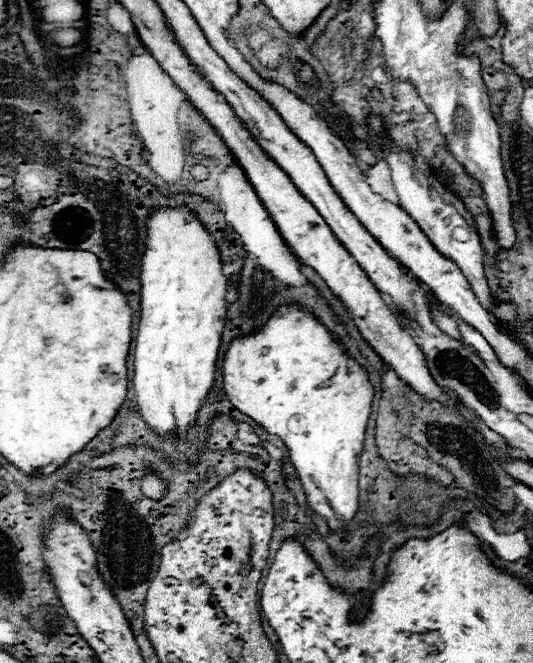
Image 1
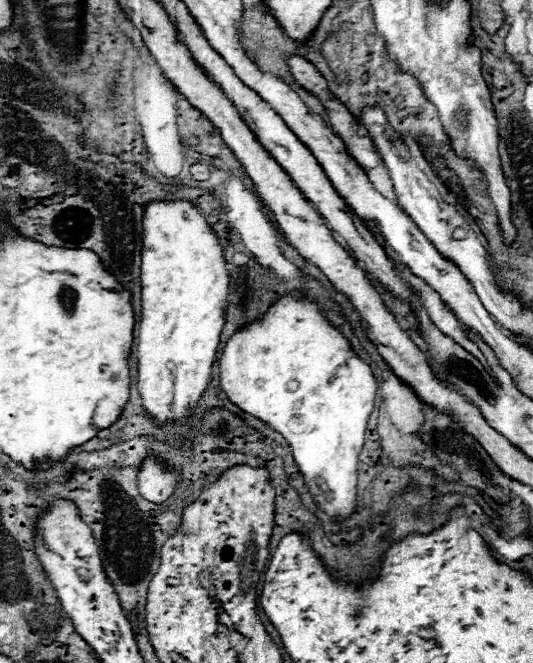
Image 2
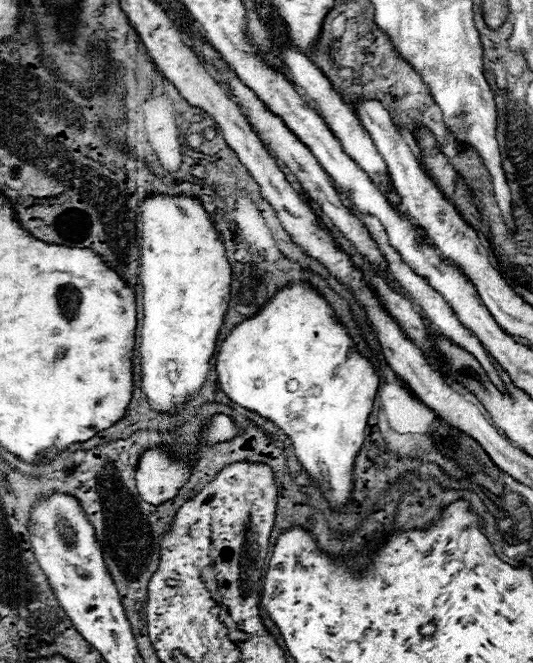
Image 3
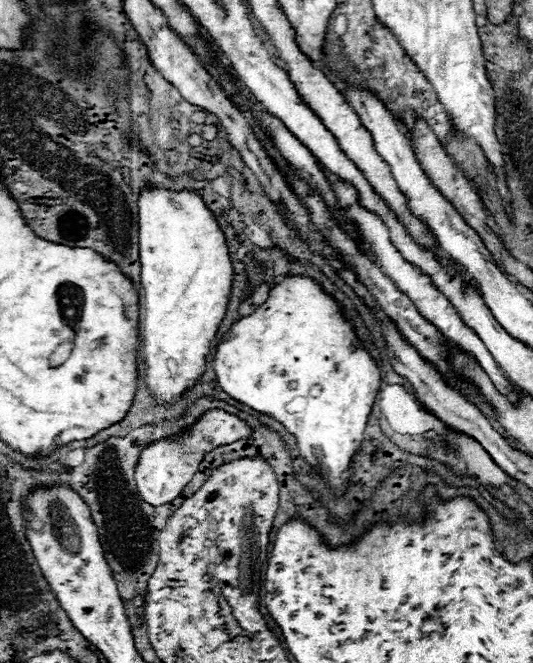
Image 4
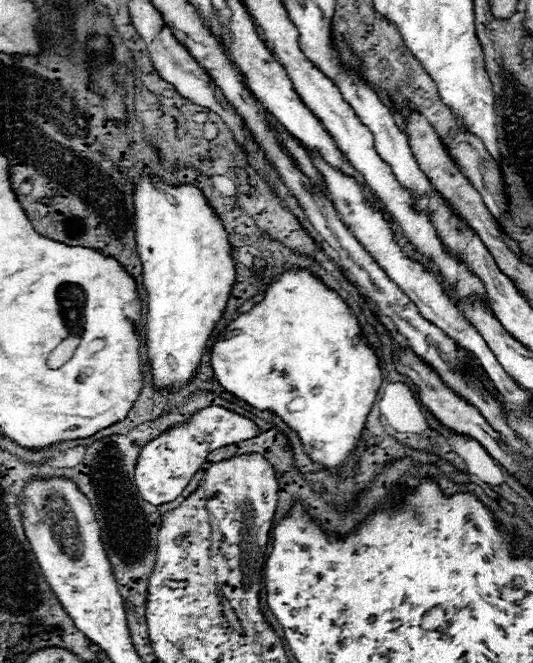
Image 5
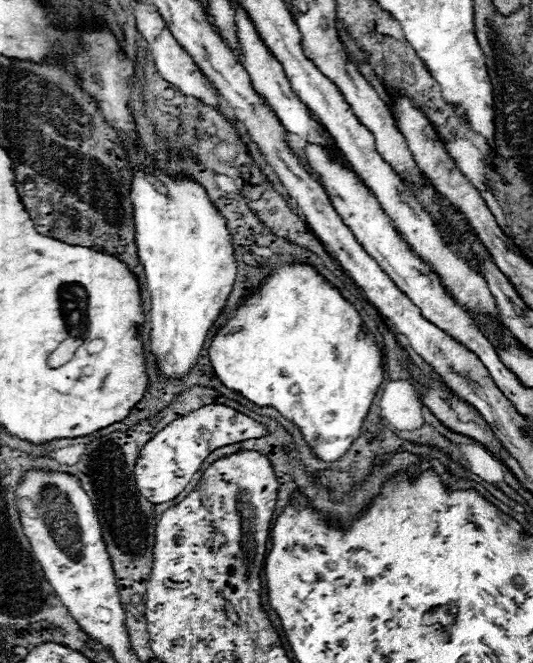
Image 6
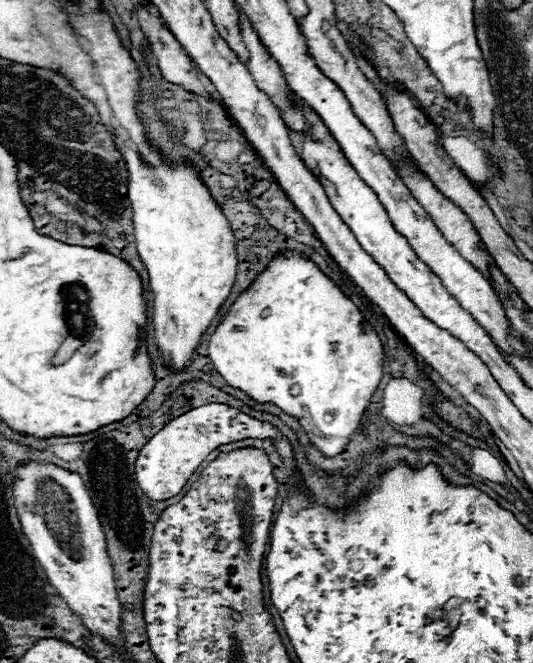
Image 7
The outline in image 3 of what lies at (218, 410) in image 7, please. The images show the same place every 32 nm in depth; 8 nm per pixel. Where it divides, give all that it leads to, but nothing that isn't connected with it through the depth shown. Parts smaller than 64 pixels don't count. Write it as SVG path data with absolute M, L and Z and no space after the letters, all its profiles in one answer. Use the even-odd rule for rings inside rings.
M216 416L202 434L204 434L208 440L212 440L212 442L220 442L220 440L230 440L230 438L234 438L234 436L238 434L238 430L240 430L240 428L238 428L228 416ZM160 448L148 450L142 456L136 472L136 484L140 496L154 506L174 498L178 488L186 480L188 480L188 470L184 468L184 464L172 460Z

